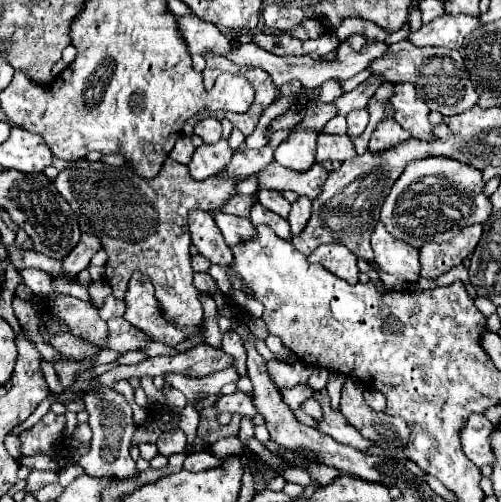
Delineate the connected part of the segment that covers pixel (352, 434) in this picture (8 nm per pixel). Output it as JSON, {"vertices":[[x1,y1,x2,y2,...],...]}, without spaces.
{"vertices":[[315,393,313,397,319,399,319,403,325,407,325,419,321,419,321,423,317,423,317,429,331,435,335,441,343,443,343,445,351,445,359,451,371,451,375,447,375,443,367,437,363,437,359,433,359,429,355,429,341,413,339,409,331,409,329,407,329,397]]}

